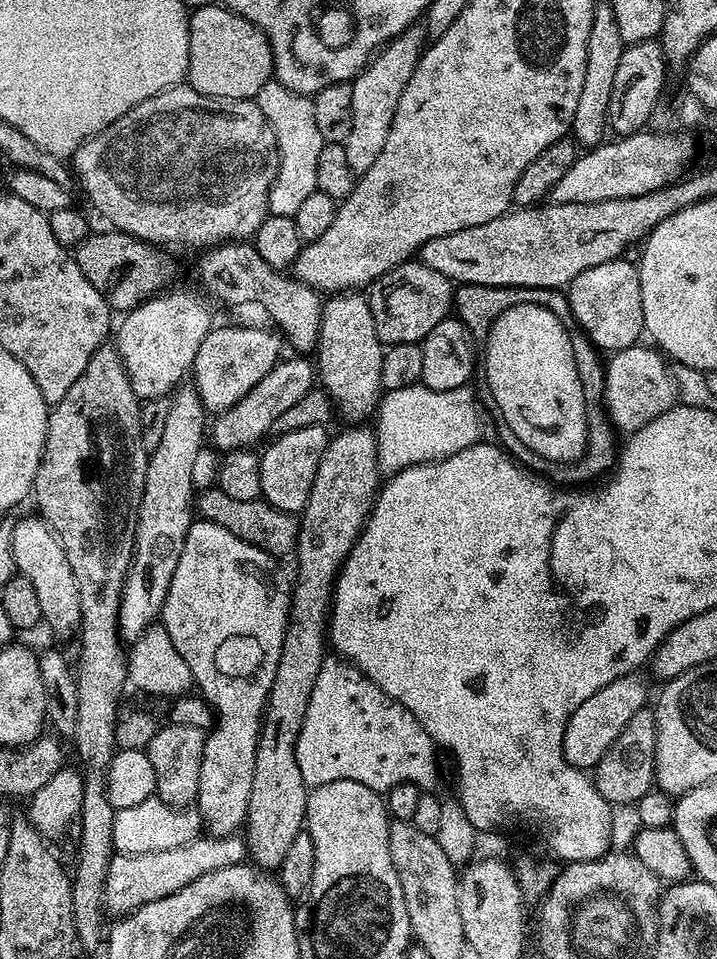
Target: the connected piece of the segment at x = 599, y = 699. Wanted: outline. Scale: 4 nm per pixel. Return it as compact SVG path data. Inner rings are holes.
M636 672L620 676L609 686L598 690L593 697L586 698L571 715L566 734L563 735L563 754L572 766L584 771L595 769L630 718L647 705L648 688L639 676Z

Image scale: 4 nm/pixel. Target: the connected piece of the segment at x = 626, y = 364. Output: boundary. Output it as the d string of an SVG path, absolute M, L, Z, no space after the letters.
M640 347L623 348L606 364L604 403L613 428L624 434L637 432L642 426L646 426L673 407L677 399L676 385L672 383L669 365L664 365L665 357L655 347Z

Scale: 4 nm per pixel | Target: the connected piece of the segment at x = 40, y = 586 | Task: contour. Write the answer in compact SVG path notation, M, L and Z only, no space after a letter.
M31 514L25 520L16 520L12 526L12 553L16 563L16 572L30 578L34 591L38 593L38 603L42 605L43 623L49 624L60 636L68 636L80 627L80 603L78 602L78 582L74 582L74 570L70 570L70 561L66 558L66 550L58 542L58 538L50 530L46 521L39 515Z

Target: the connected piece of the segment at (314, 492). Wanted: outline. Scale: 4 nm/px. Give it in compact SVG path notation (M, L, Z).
M368 426L344 427L348 428L329 439L322 462L318 462L318 474L314 474L314 486L310 486L310 498L298 516L300 533L294 553L297 568L296 580L294 578L291 585L290 619L274 682L264 706L246 821L248 856L251 863L261 870L279 869L282 858L286 858L286 850L306 828L304 815L310 787L303 780L295 757L296 743L310 703L311 690L326 657L324 644L326 648L336 578L368 522L382 484L375 431Z

